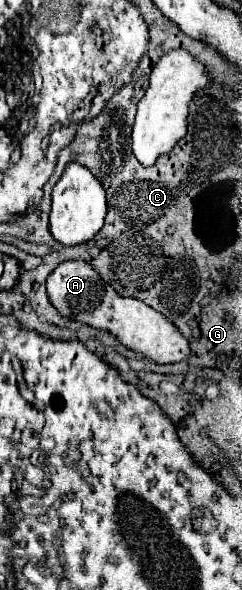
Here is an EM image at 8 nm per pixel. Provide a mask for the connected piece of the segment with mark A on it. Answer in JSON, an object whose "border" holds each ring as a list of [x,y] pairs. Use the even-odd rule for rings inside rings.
{"border":[[[70,260],[58,264],[58,268],[48,276],[46,288],[48,300],[60,316],[114,334],[122,346],[142,354],[154,364],[182,362],[190,354],[186,338],[174,328],[174,324],[168,318],[164,318],[160,312],[152,310],[140,300],[116,294],[114,288],[108,286],[88,262]]]}

